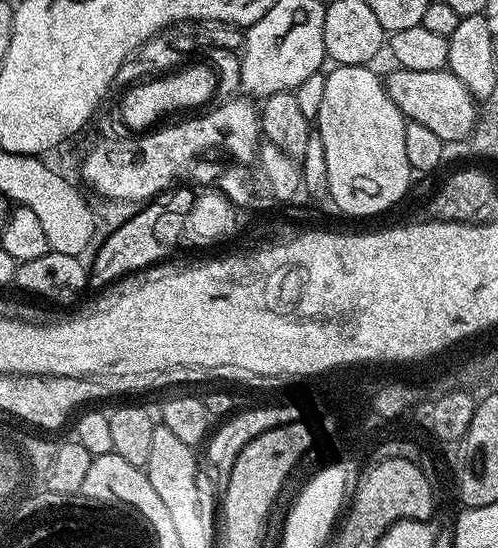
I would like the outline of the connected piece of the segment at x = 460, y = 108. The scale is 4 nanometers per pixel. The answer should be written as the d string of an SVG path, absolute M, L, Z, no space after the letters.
M395 69L392 72L391 76L386 76L385 86L404 120L425 125L425 129L437 133L437 137L441 137L447 145L458 139L466 140L475 130L475 124L481 115L481 111L475 108L477 100L450 70L417 73Z

